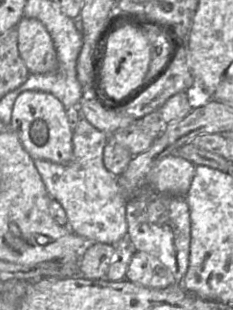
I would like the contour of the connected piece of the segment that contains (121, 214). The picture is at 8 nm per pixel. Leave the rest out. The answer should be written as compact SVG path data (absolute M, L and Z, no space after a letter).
M82 118L73 130L72 159L66 164L48 160L34 160L37 171L50 197L58 201L67 215L67 227L87 241L115 245L127 237L125 192L119 187L117 177L103 163L103 150L109 135Z

